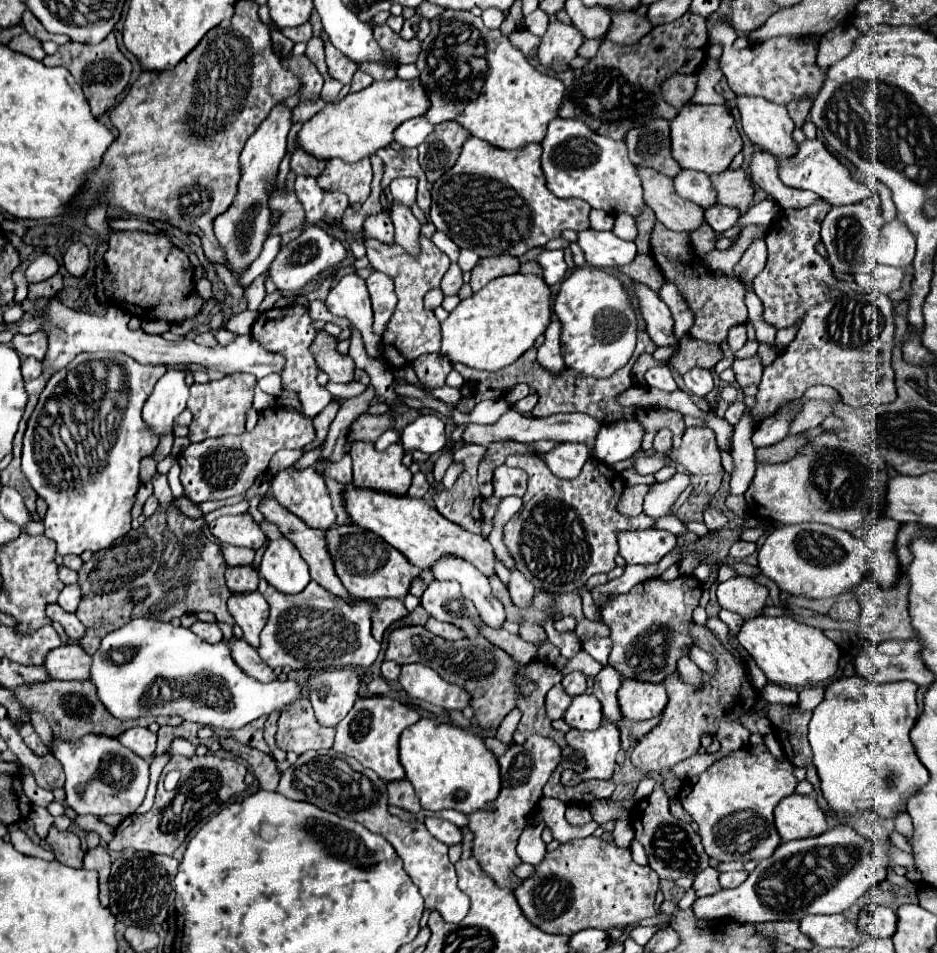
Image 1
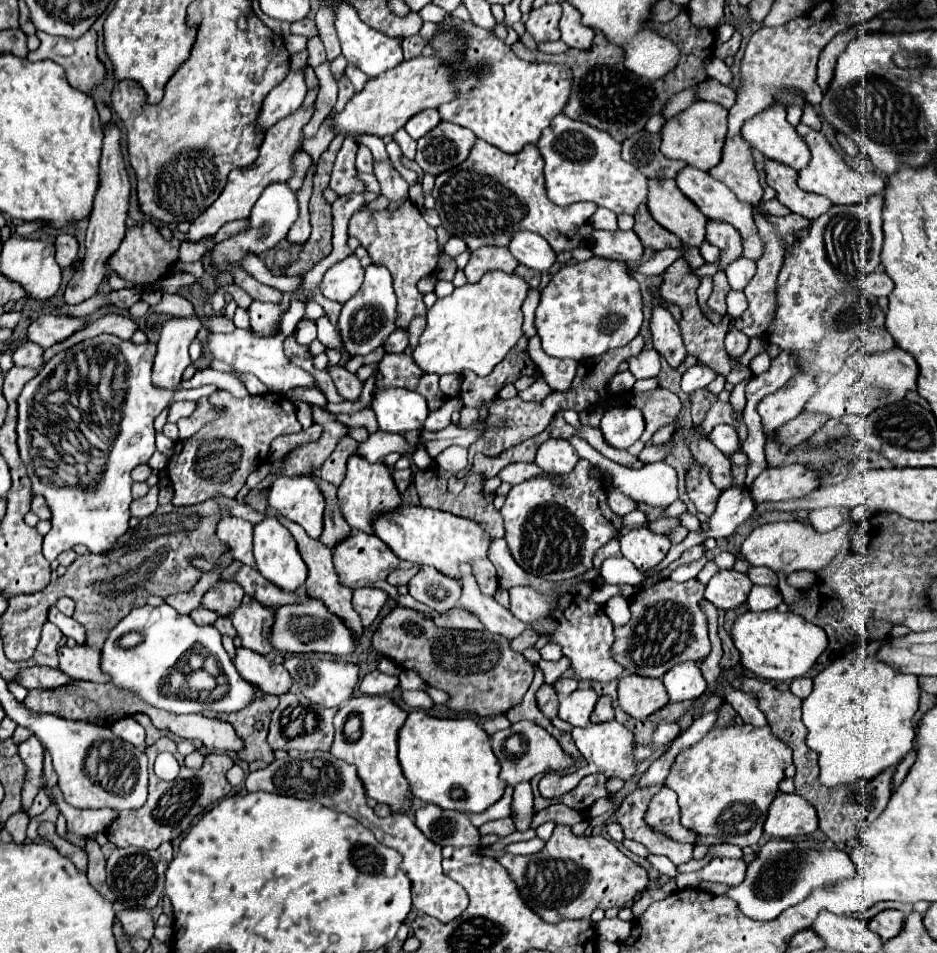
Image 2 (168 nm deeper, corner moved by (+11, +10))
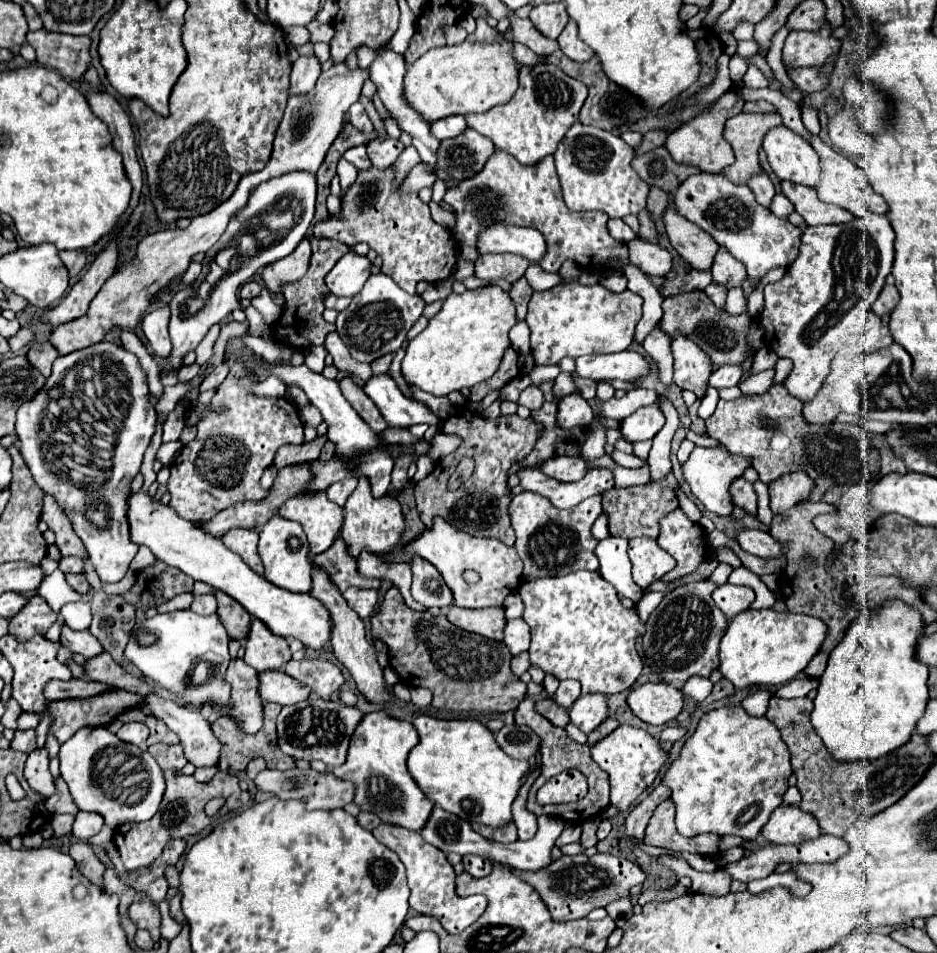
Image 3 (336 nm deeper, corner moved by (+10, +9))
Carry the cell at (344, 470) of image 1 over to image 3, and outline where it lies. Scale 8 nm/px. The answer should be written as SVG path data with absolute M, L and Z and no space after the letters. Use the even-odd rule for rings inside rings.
M347 477L347 479L343 479L343 481L333 483L333 485L327 489L327 497L329 497L329 501L337 503L339 507L343 507L345 501L349 499L349 495L355 491L355 487L357 487L357 477Z

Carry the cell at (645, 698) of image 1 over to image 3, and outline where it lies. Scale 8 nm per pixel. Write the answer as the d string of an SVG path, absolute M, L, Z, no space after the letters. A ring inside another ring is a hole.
M645 683L629 693L631 711L649 725L665 725L683 709L683 693L669 683Z

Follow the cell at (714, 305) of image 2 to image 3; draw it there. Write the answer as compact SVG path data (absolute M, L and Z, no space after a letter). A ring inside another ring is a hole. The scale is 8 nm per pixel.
M711 283L711 285L705 289L705 293L707 293L707 297L715 303L715 307L723 309L723 305L725 305L725 295L727 295L725 287L719 287L719 285Z

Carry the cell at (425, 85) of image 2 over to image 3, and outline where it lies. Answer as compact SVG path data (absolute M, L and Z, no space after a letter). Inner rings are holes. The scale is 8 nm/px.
M499 35L491 43L465 41L459 45L433 47L407 67L405 99L427 121L449 115L483 113L509 103L519 87L519 69L521 65L513 57L513 39L505 39L505 35Z

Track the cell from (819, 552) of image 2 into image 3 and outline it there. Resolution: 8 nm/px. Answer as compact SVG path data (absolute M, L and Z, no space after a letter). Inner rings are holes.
M743 529L737 533L737 543L741 545L743 551L757 555L757 557L779 557L785 547L783 543L777 543L767 531L757 531L757 529Z

